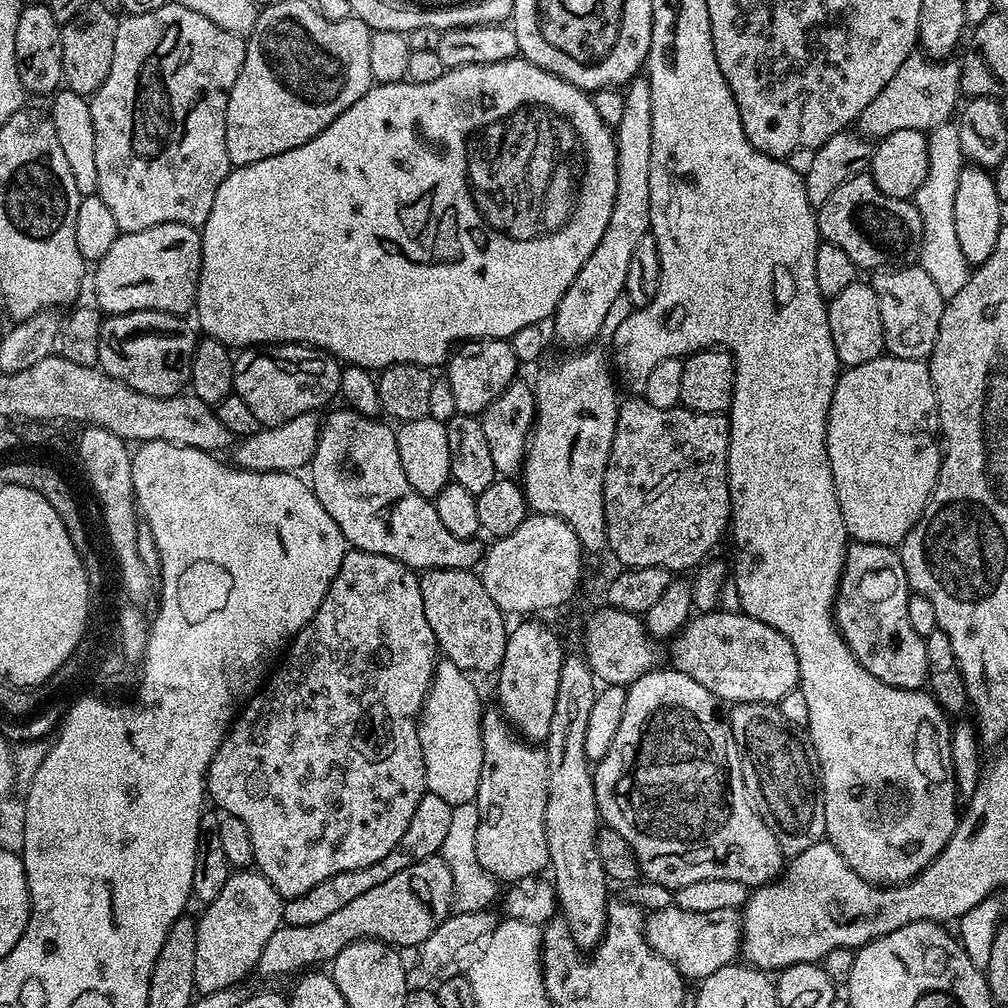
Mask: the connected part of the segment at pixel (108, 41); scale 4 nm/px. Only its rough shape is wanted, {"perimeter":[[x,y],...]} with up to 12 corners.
{"perimeter":[[90,2],[62,25],[67,91],[106,82],[116,15]]}

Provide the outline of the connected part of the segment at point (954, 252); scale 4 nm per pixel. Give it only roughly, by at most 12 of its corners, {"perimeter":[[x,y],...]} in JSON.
{"perimeter":[[955,123],[928,134],[929,171],[914,195],[919,267],[947,300],[970,265],[954,226],[966,159]]}

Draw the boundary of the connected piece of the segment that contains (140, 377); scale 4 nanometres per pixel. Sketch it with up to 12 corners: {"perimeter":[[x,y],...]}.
{"perimeter":[[175,312],[104,316],[99,369],[147,396],[189,387],[198,343]]}

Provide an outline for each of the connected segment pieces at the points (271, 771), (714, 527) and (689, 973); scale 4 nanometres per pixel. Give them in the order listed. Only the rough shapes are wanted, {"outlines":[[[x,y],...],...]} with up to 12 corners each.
{"outlines":[[[345,551],[206,792],[281,898],[424,797],[419,575]],[[628,398],[604,475],[624,568],[727,533],[728,421]],[[675,905],[646,920],[651,948],[686,980],[733,963],[735,909]]]}

